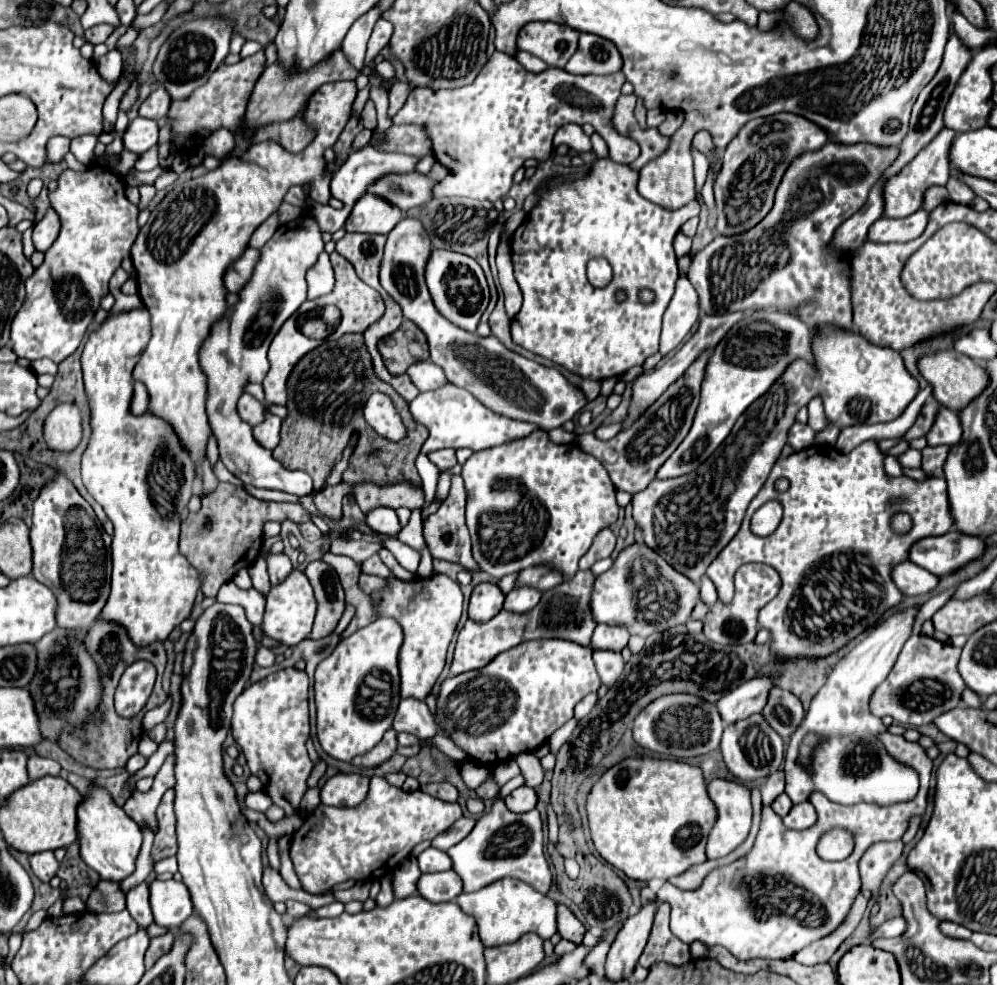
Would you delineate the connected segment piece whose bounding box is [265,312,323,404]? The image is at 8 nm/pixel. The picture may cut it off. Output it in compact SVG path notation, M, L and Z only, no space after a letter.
M297 312L281 326L277 336L273 338L269 346L269 358L271 358L271 370L265 376L265 400L269 404L285 404L287 402L287 390L285 382L299 358L307 354L307 350L313 350L315 346L321 346L323 340L307 338L299 324L297 324Z

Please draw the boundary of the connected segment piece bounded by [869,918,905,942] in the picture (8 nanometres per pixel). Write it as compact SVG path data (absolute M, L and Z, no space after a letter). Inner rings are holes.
M903 918L887 920L887 922L881 924L877 930L871 932L869 942L873 942L875 938L893 938L893 936L899 936L899 934L903 934L903 930L905 930L905 920L903 920Z

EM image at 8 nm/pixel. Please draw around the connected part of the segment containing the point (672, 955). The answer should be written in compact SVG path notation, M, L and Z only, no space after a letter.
M661 902L655 914L653 930L649 942L639 958L643 968L649 968L657 962L667 962L673 966L683 966L689 960L689 948L685 942L679 942L669 930L669 904Z

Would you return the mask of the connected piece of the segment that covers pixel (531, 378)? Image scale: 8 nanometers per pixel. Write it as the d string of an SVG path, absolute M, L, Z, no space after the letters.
M403 218L389 232L385 256L381 260L381 286L401 306L403 316L425 332L431 362L445 370L449 382L469 390L489 410L507 418L531 422L545 430L553 430L575 418L587 404L587 398L559 370L547 370L547 366L519 358L519 354L507 350L495 336L481 338L479 334L461 330L437 312L423 276L431 250L431 240L421 222L415 218Z

